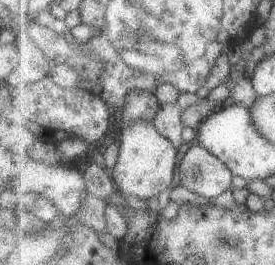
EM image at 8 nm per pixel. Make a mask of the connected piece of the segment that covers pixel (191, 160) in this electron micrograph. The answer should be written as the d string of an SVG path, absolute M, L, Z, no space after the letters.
M198 144L191 147L183 157L179 172L179 180L191 192L208 198L211 202L225 194L227 190L234 189L235 173L223 160L217 158L205 145Z

